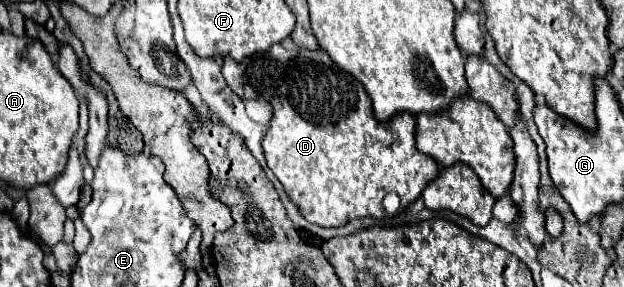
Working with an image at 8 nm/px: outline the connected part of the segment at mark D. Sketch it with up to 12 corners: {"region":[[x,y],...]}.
{"region":[[297,50],[263,136],[305,220],[401,210],[437,178],[415,116]]}

